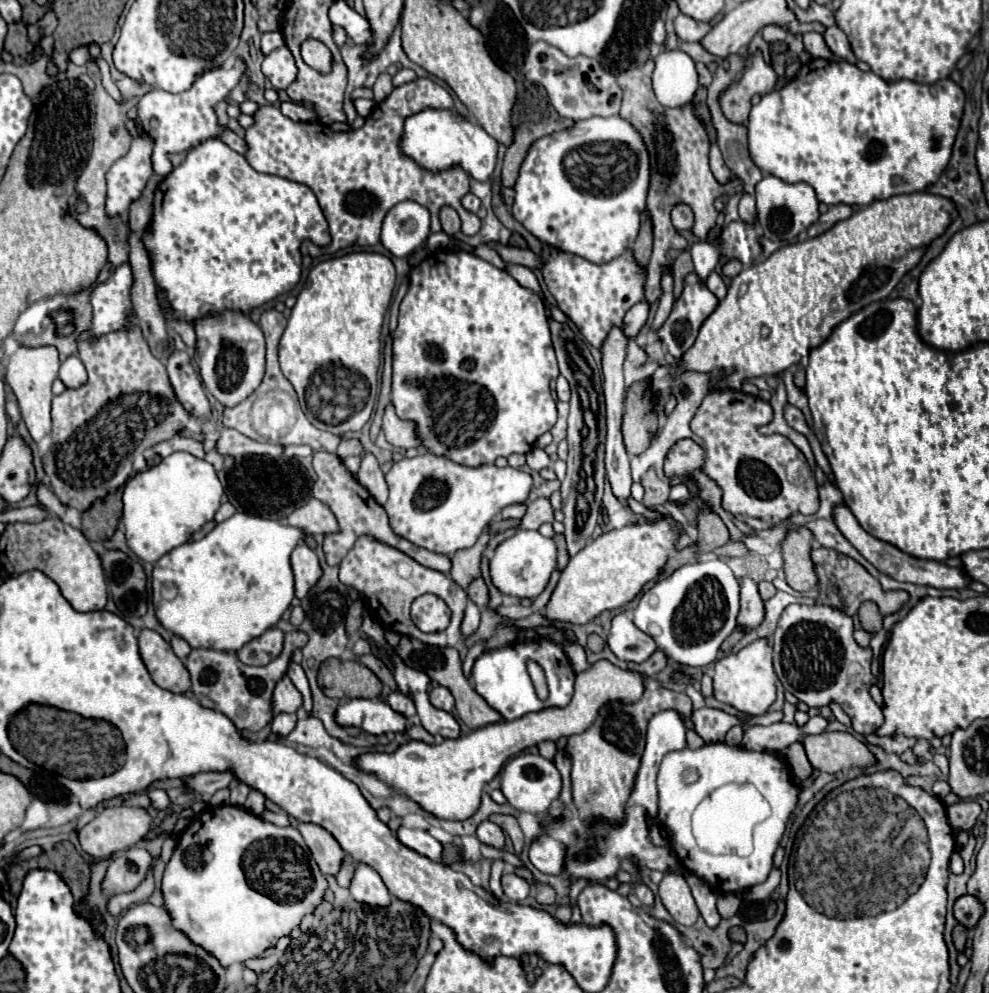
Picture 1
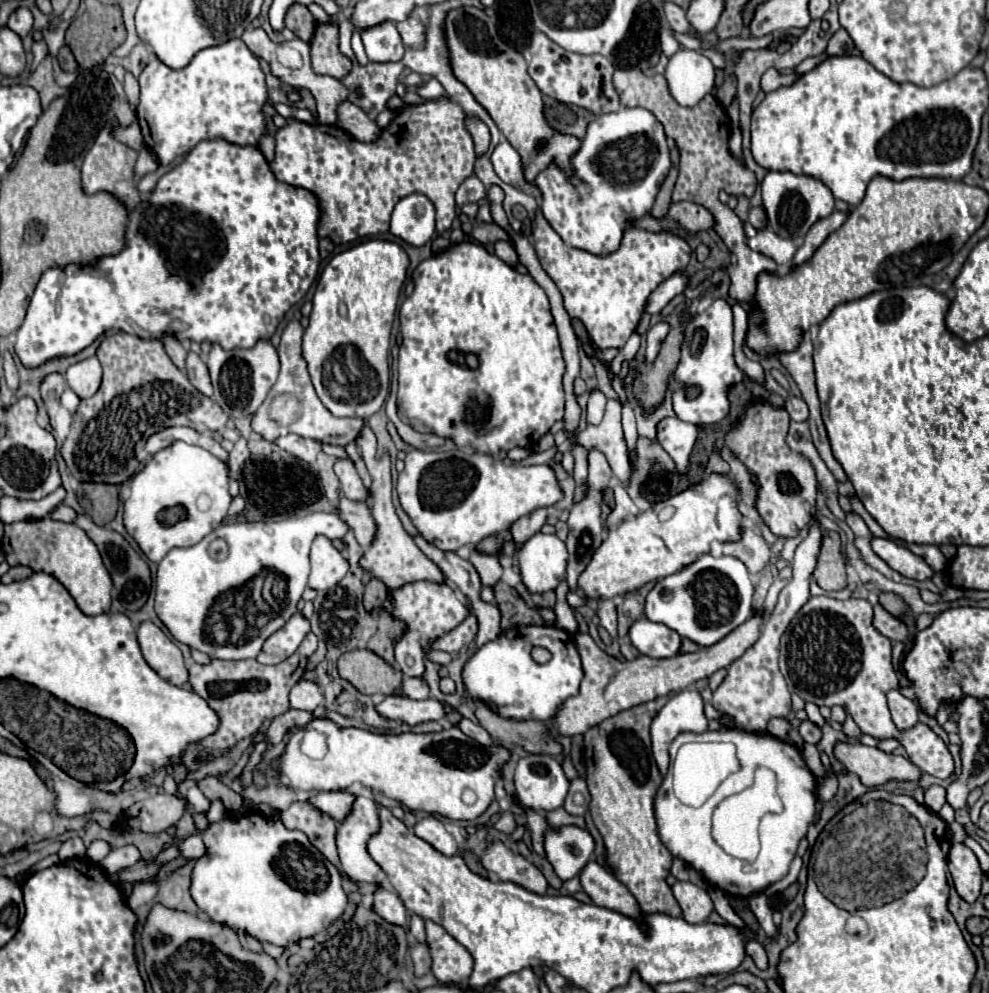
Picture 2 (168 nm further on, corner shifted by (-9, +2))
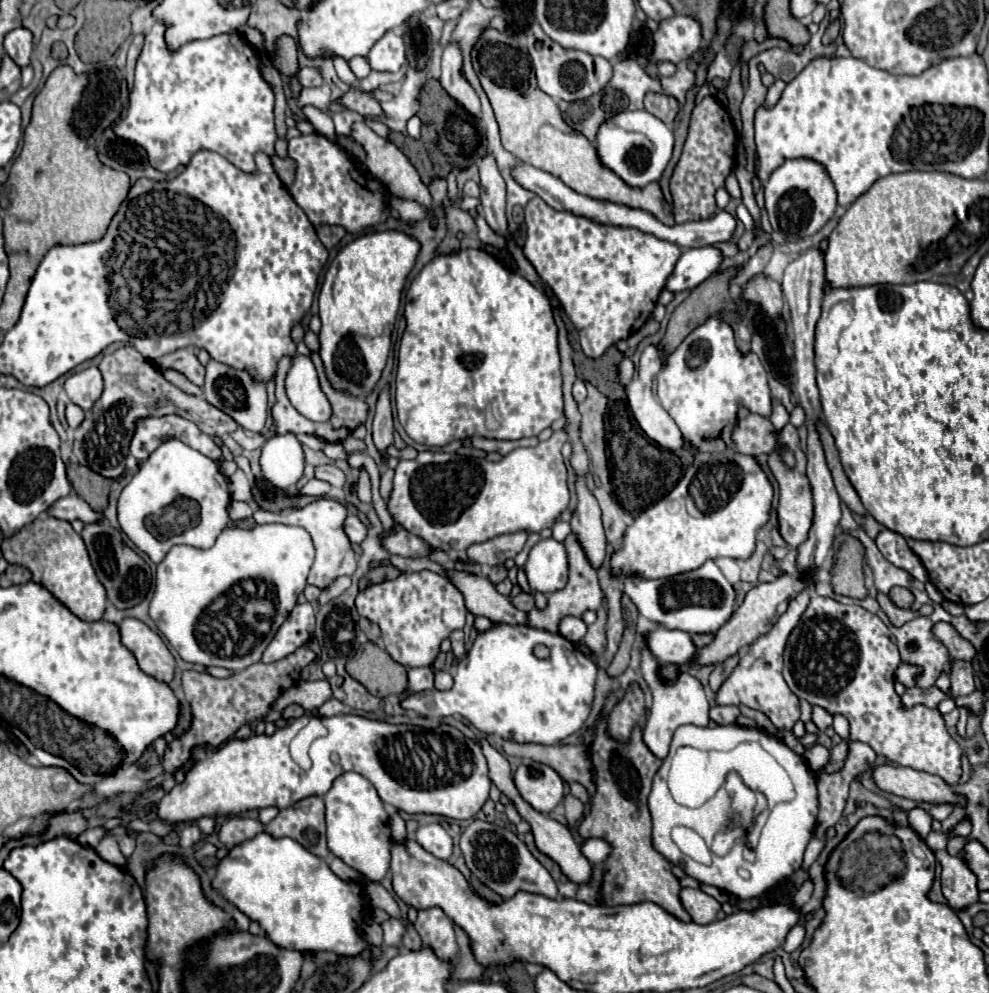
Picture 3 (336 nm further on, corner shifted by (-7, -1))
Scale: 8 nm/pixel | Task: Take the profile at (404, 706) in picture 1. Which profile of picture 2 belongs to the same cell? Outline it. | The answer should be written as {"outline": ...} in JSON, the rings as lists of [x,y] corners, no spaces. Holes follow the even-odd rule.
{"outline":[[[406,678],[402,684],[402,692],[412,700],[426,700],[430,696],[430,688],[422,678]]]}

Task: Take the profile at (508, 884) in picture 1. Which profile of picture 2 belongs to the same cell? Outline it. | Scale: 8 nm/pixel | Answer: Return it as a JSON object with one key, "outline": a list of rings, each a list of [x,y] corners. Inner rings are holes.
{"outline":[[[492,842],[482,856],[486,870],[494,872],[502,882],[514,882],[534,894],[546,894],[546,878],[542,872],[522,856],[516,856],[506,844]]]}

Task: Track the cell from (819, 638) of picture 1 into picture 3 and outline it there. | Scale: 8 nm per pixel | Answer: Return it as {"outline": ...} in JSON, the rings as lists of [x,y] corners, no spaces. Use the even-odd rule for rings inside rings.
{"outline":[[[812,595],[808,609],[800,617],[796,631],[790,635],[784,651],[784,679],[792,693],[806,699],[810,705],[820,705],[828,713],[844,715],[850,721],[850,739],[868,743],[878,755],[886,757],[894,765],[912,767],[942,777],[948,785],[956,785],[962,775],[960,757],[962,747],[948,733],[942,713],[928,709],[926,705],[904,707],[894,691],[894,669],[900,665],[900,653],[890,639],[888,627],[882,619],[860,605],[842,605],[830,597]]]}

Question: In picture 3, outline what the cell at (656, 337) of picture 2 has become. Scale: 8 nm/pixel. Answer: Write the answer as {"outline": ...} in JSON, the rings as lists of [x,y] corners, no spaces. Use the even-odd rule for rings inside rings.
{"outline":[[[648,345],[648,347],[644,349],[644,353],[642,353],[640,369],[638,369],[638,375],[636,375],[634,383],[630,383],[630,385],[626,387],[628,405],[630,405],[630,409],[632,409],[632,413],[634,413],[636,421],[638,421],[638,425],[642,427],[642,431],[644,431],[652,441],[656,441],[656,443],[658,443],[660,447],[664,447],[664,449],[676,451],[676,449],[680,449],[680,447],[684,445],[684,441],[682,441],[682,437],[680,437],[680,429],[676,429],[676,423],[672,421],[672,417],[666,413],[666,409],[658,403],[658,399],[656,399],[654,393],[652,393],[652,379],[654,379],[654,375],[660,371],[660,365],[662,365],[662,361],[660,361],[658,349],[656,349],[654,345]]]}

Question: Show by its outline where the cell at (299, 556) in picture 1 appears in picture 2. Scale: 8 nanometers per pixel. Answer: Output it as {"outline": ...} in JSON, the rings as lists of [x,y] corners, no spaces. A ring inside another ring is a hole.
{"outline":[[[318,536],[312,542],[310,550],[310,580],[308,586],[312,590],[330,590],[334,588],[348,572],[348,562],[344,556],[330,544],[328,538]]]}

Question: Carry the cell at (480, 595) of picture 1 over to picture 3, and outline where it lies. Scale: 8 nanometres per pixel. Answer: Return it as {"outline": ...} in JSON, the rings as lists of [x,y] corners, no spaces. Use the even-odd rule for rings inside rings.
{"outline":[[[520,593],[520,595],[516,595],[512,599],[512,605],[516,605],[518,609],[522,609],[522,611],[528,613],[534,607],[534,597],[530,593]]]}

